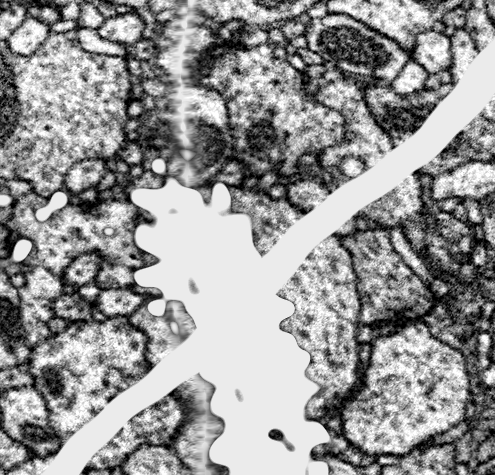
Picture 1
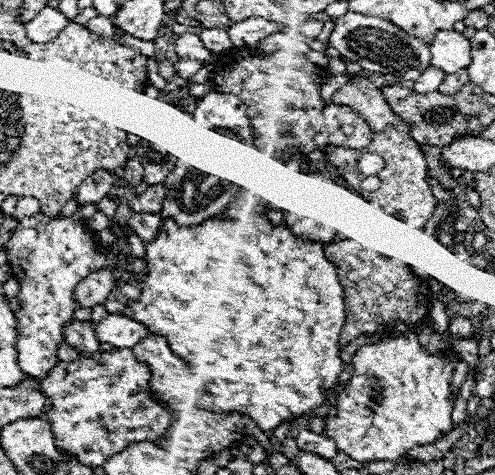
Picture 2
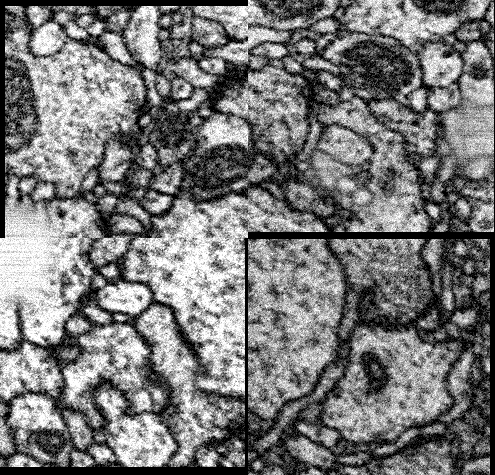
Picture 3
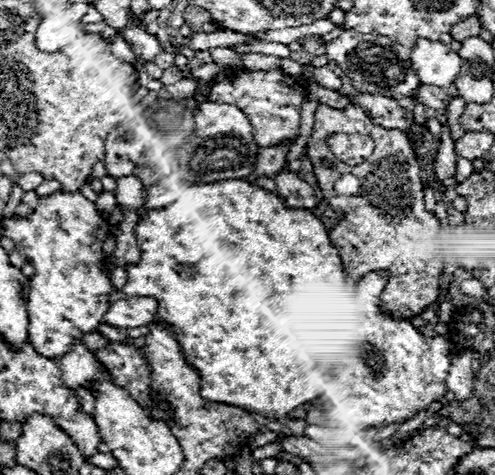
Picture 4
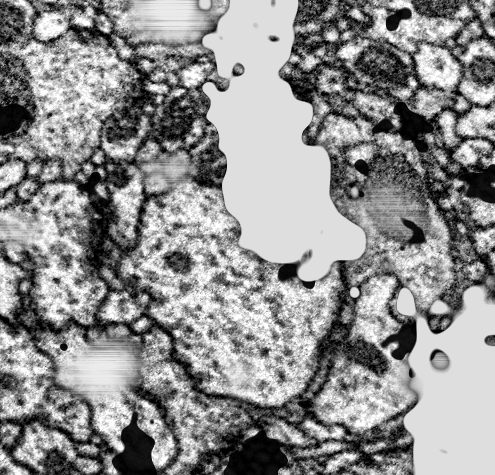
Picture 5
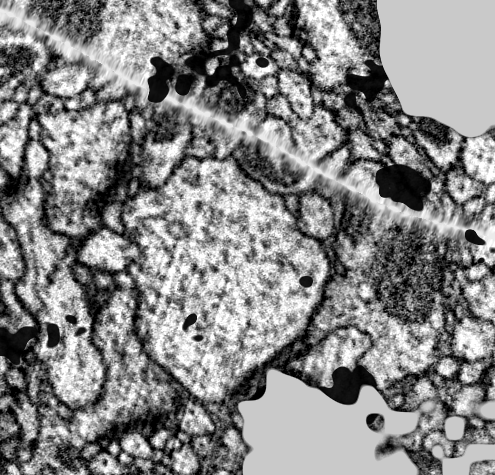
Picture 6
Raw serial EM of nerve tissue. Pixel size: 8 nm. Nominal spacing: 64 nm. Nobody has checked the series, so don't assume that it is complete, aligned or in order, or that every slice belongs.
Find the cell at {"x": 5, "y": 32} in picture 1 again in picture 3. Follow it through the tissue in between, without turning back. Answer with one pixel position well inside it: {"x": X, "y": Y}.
{"x": 36, "y": 11}

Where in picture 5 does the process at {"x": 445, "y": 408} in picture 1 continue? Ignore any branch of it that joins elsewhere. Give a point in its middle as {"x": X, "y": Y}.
{"x": 385, "y": 368}

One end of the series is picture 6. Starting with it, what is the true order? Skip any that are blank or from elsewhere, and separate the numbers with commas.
6, 5, 4, 3, 2, 1

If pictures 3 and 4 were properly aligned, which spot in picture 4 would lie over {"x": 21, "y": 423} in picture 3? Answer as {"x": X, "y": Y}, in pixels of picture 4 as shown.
{"x": 29, "y": 438}

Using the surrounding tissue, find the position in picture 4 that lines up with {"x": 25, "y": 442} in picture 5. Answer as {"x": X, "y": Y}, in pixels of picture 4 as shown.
{"x": 30, "y": 448}

